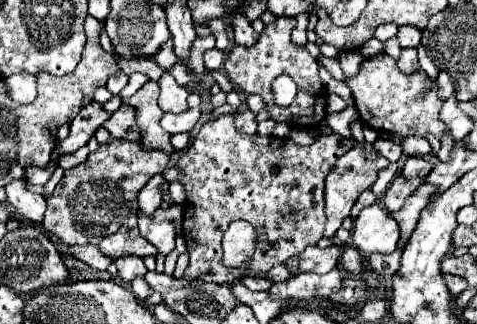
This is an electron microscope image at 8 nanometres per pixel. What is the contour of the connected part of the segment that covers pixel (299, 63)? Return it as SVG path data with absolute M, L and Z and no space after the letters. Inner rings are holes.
M280 16L274 24L268 24L264 28L264 32L260 32L260 38L254 46L234 46L232 52L228 54L224 70L226 70L228 78L234 82L234 86L238 86L242 92L260 94L264 98L266 108L272 114L272 120L288 122L292 126L316 126L326 116L324 86L318 78L316 58L312 58L306 48L292 44L292 40L290 40L292 28L294 28L294 18ZM280 74L290 76L298 86L296 100L286 108L280 108L270 94L270 86L272 86L274 78Z

